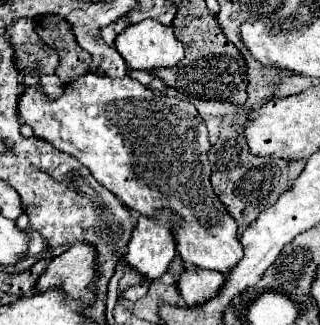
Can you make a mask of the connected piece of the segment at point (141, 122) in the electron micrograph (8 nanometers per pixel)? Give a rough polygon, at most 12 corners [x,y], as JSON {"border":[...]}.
{"border":[[23,70],[19,120],[139,214],[183,262],[243,258],[195,106],[129,74],[61,98]]}

